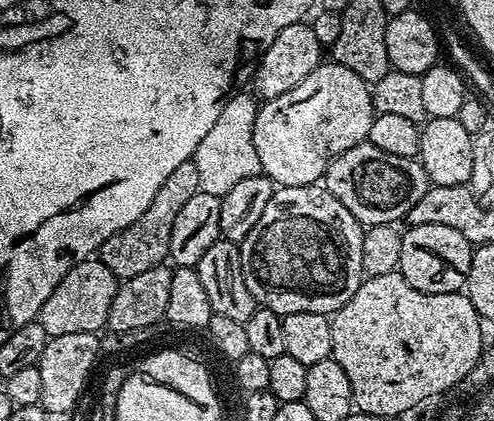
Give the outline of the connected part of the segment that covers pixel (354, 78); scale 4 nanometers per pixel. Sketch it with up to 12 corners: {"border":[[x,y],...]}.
{"border":[[321,62],[263,101],[254,150],[263,175],[317,183],[367,141],[372,90]]}

